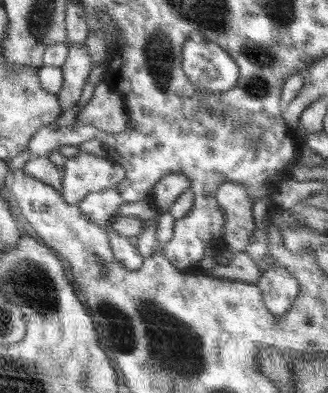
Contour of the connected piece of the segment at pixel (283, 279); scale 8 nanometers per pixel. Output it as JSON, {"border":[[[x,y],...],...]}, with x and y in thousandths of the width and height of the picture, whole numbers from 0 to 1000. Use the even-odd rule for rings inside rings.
{"border":[[[823,677],[799,692],[784,718],[805,766],[805,779],[829,802],[860,804],[884,781],[912,740],[912,718],[869,679]]]}

